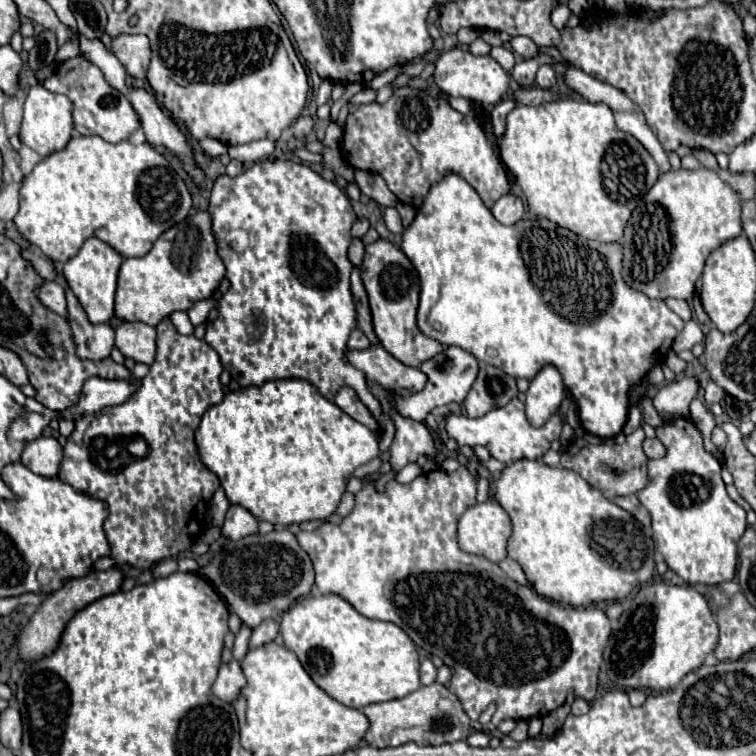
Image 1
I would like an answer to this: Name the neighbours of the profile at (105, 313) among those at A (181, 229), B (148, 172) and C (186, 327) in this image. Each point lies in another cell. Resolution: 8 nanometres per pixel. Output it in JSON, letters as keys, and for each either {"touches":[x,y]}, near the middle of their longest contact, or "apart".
{"A":{"touches":[115,290]},"B":{"touches":[78,250]},"C":"apart"}

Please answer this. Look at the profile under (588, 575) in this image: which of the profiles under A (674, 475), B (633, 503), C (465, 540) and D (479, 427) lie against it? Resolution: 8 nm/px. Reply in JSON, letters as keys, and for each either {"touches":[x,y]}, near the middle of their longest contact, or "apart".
{"A":{"touches":[654,541]},"B":{"touches":[631,514]},"C":{"touches":[510,521]},"D":{"touches":[522,459]}}

